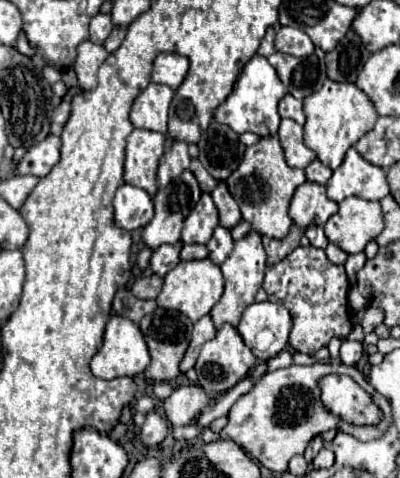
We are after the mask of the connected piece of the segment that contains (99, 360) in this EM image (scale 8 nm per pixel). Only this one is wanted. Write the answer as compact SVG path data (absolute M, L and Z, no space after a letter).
M112 316L110 322L106 324L104 344L90 362L94 376L98 376L102 380L114 380L118 376L136 376L136 374L144 372L148 364L150 364L150 354L148 354L146 340L144 340L138 324L124 316Z

